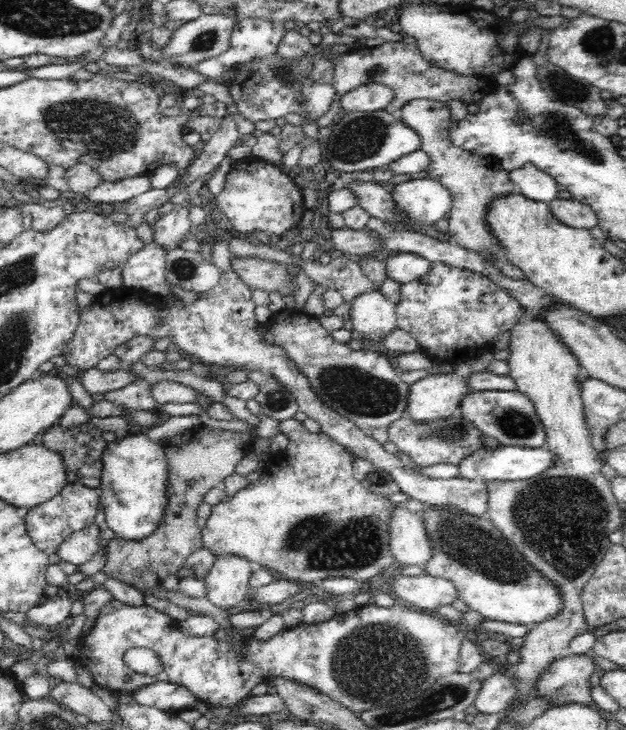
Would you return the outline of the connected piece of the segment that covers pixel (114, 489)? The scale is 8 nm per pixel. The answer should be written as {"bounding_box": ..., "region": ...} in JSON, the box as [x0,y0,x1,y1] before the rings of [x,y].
{"bounding_box":[100,430,168,541],"region":[[[145,430],[128,437],[119,436],[119,440],[109,443],[102,456],[103,472],[101,477],[102,495],[100,506],[104,510],[107,526],[114,531],[116,537],[126,541],[140,541],[156,532],[156,528],[164,521],[165,511],[168,507],[168,464],[166,448],[149,440]]]}

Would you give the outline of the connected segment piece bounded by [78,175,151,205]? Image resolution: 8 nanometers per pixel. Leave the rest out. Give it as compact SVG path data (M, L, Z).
M136 176L124 178L116 182L100 183L94 188L89 188L78 195L78 199L85 199L95 204L103 205L104 202L127 202L134 196L144 194L151 189L150 176Z

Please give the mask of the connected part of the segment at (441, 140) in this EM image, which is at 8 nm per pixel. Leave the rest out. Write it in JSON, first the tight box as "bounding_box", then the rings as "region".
{"bounding_box":[401,100,521,266],"region":[[[413,100],[401,107],[401,120],[420,135],[421,148],[428,158],[430,179],[434,179],[452,195],[452,208],[448,214],[451,243],[456,243],[480,254],[489,264],[496,266],[498,256],[504,254],[504,246],[500,245],[493,230],[489,230],[487,222],[488,204],[500,196],[521,194],[520,189],[511,184],[509,172],[496,164],[484,162],[483,158],[460,149],[449,138],[450,107],[441,101]]]}

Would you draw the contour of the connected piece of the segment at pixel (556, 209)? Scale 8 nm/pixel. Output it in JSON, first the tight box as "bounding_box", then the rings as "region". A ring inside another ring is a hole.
{"bounding_box":[548,197,597,229],"region":[[[556,197],[548,204],[552,214],[566,226],[580,229],[591,229],[597,225],[597,214],[584,202],[576,199]]]}

